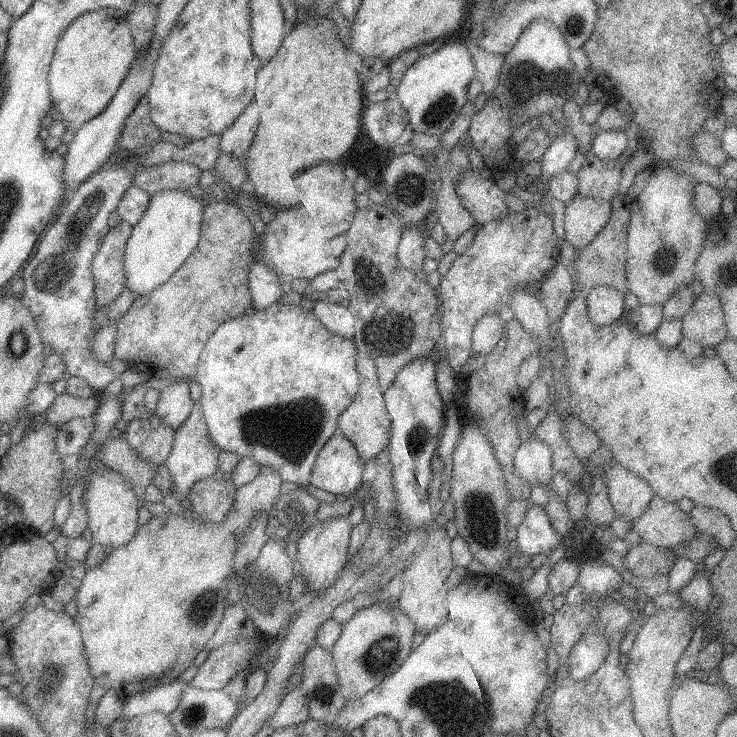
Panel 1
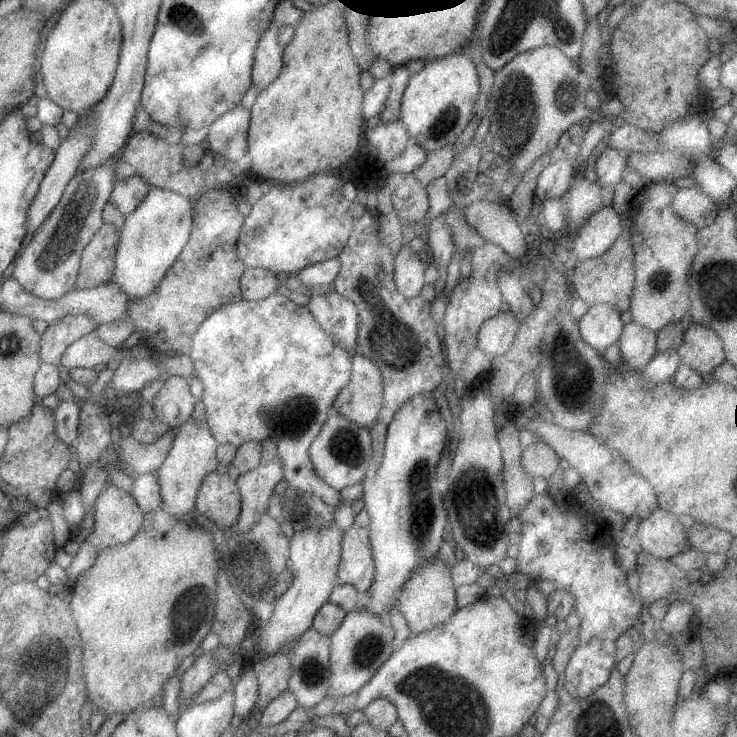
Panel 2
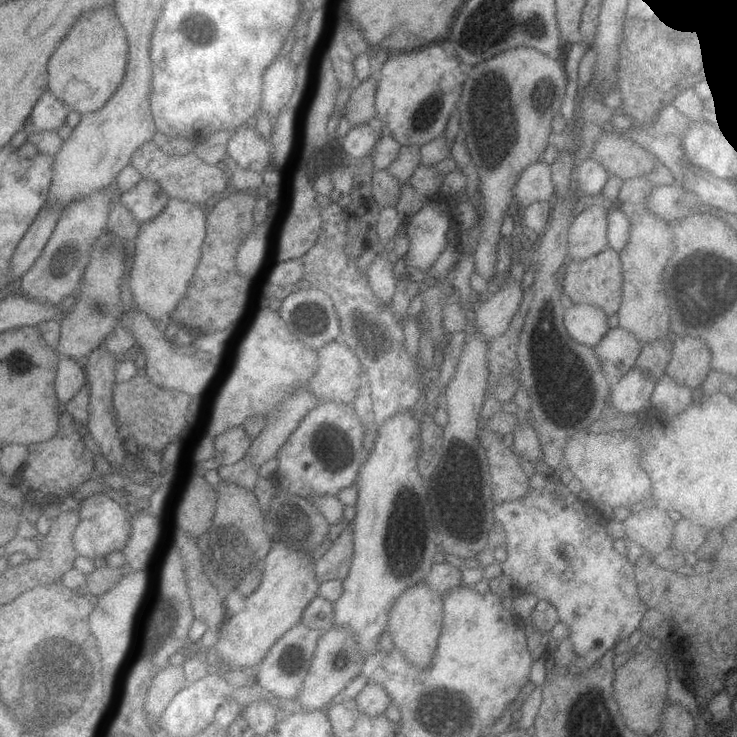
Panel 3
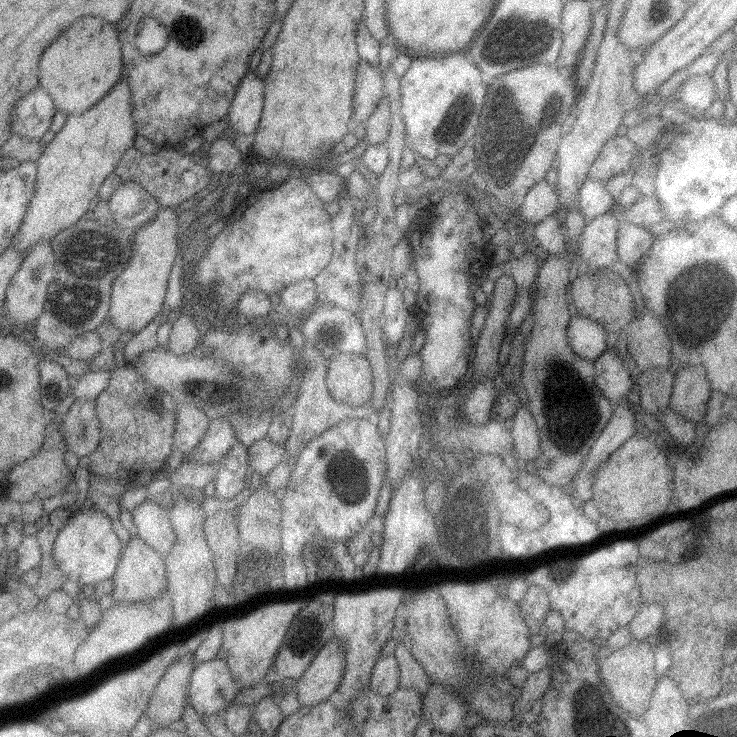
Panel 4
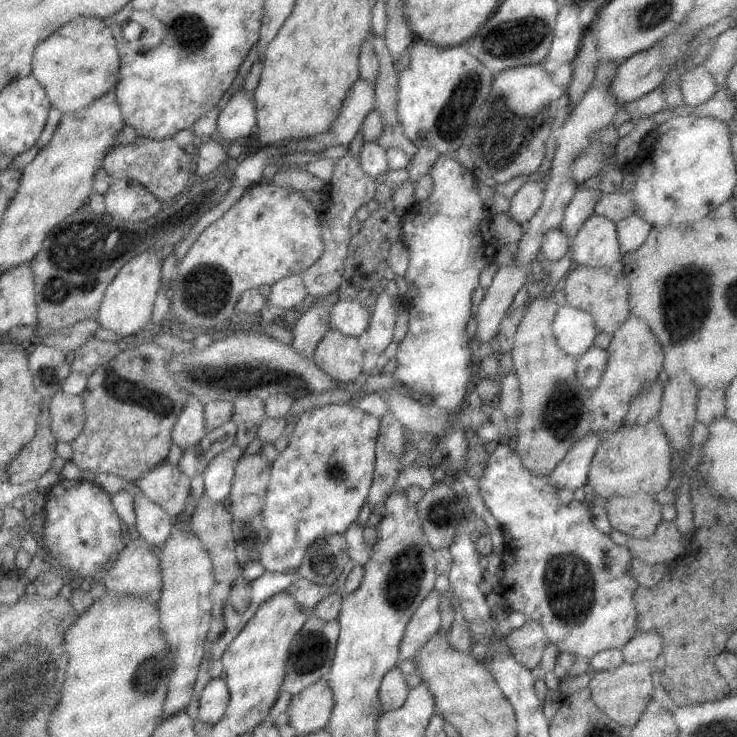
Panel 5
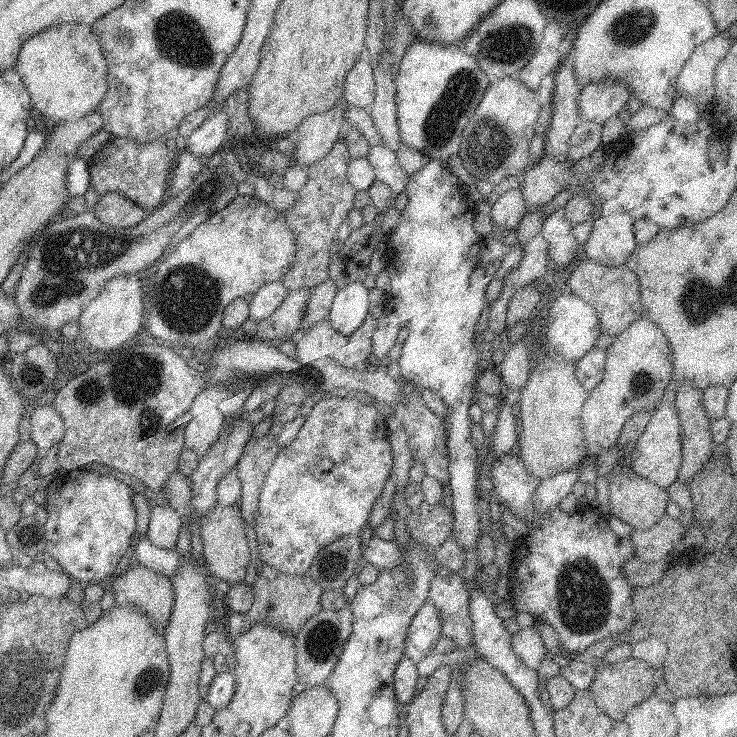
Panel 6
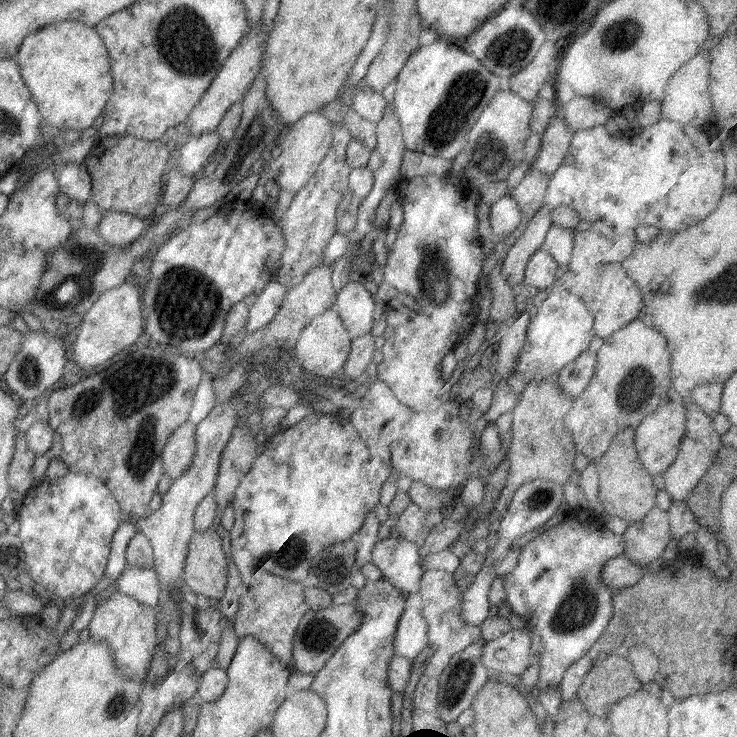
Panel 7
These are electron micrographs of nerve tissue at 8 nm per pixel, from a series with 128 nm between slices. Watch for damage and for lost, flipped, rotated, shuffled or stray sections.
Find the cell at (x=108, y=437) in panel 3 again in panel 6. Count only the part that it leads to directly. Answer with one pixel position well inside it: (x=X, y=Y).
(x=47, y=426)

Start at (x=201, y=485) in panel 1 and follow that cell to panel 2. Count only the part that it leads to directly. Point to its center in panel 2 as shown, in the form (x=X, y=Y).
(x=219, y=499)

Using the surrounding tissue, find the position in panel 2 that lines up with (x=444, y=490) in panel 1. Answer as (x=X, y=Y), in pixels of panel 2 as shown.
(x=448, y=504)

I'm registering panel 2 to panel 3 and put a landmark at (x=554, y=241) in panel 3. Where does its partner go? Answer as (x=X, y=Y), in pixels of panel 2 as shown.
(x=563, y=244)

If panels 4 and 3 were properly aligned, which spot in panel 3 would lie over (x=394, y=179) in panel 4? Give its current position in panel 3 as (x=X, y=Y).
(x=371, y=166)

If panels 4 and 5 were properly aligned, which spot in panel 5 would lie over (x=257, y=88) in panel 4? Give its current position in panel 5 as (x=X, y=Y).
(x=256, y=85)

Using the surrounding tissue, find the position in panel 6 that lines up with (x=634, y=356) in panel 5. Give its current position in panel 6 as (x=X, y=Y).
(x=646, y=351)

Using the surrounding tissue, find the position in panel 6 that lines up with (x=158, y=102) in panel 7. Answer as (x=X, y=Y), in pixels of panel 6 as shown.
(x=155, y=98)

